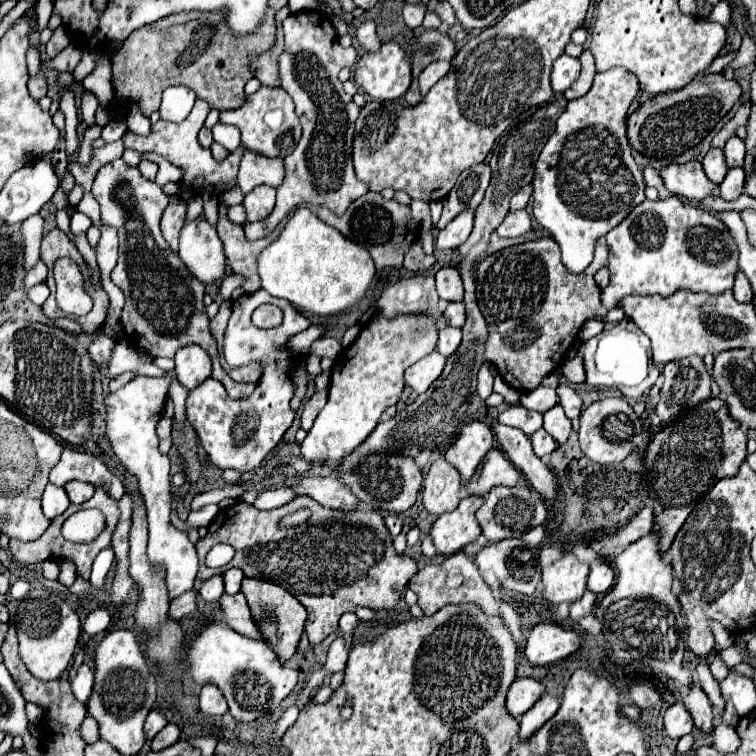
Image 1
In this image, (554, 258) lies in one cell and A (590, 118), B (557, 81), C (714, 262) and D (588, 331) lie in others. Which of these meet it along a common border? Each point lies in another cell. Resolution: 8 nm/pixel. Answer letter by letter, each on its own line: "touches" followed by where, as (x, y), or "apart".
A: touches (562, 259)
B: apart
C: touches (607, 250)
D: touches (584, 323)

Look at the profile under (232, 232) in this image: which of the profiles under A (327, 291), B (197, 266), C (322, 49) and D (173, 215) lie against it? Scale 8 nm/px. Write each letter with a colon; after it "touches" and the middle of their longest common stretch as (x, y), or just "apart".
A: touches (262, 249)
B: touches (222, 246)
C: touches (263, 237)
D: apart

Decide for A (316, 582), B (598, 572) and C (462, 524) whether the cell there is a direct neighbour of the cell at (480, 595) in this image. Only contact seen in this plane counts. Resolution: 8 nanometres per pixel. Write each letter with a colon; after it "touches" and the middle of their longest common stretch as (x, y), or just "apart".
A: touches (411, 578)
B: apart
C: touches (453, 552)

